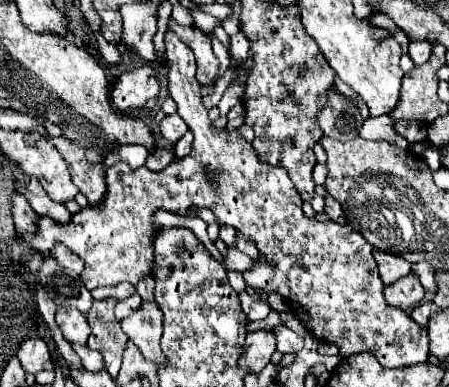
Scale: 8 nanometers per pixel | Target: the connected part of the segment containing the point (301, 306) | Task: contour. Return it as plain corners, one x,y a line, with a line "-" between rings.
167,28
167,32
165,32
165,54
167,54
167,60
169,60
167,66
169,66
169,92
171,92
171,98
177,102
177,114
189,124
189,128
191,128
191,132
193,132
193,136
195,136
191,154
185,156
185,158
181,158
181,160
177,160
177,162
173,162
169,168
165,168
165,170
161,170
161,172
151,172
151,170
147,170
145,166
141,166
141,168
137,168
137,170
131,170
129,164
125,164
125,162
117,162
117,164
113,164
113,166
107,170
107,176
105,176
105,178
107,178
107,194
105,194
105,200
101,202
101,206
97,206
97,208
93,208
93,206
83,208
83,210
77,212
77,214
71,218
71,222
65,224
65,226
59,224
59,222
55,222
55,220
51,220
49,216
39,216
37,226
35,226
35,232
23,232
23,238
25,238
35,250
41,250
41,252
49,252
55,244
61,242
61,244
65,244
67,248
71,248
71,252
79,254
79,256
85,260
85,270
81,272
81,280
83,280
83,284
87,286
87,290
95,290
95,288
99,288
99,286
115,286
115,284
125,282
125,280
131,282
131,284
137,284
145,274
151,272
151,266
153,266
151,212
155,212
157,208
165,208
165,210
169,210
169,212
189,214
189,208
193,208
193,206
205,206
205,208
213,210
215,216
217,216
223,224
235,226
235,228
241,230
249,240
255,242
255,246
257,246
257,250
259,250
259,258
255,260
255,266
249,270
249,276
243,276
245,282
247,282
247,286
251,286
251,288
255,288
255,290
263,290
265,294
275,292
275,294
283,296
283,298
287,300
287,304
289,304
291,314
295,314
295,316
305,324
305,328
307,328
313,336
317,336
319,340
325,340
325,342
335,344
335,346
341,350
341,356
351,356
351,354
357,354
357,352
371,352
371,354
375,354
377,360
379,360
383,366
387,366
387,368
399,368
399,366
413,366
413,364
429,362
429,346
427,346
429,338
427,338
423,326
415,324
415,322
413,322
407,314
403,314
403,310
399,310
399,308
397,308
397,310
385,310
385,298
383,298
383,288
385,288
385,284
383,284
381,278
379,278
377,264
375,264
375,258
373,258
373,254
371,254
371,252
373,252
373,246
371,246
363,236
359,236
359,232
355,232
351,226
341,226
341,224
337,224
337,222
325,222
325,224
323,224
323,222
317,222
317,220
307,218
307,216
303,214
303,210
301,210
301,196
299,196
299,192
295,190
293,182
289,180
287,170
277,168
277,166
269,166
269,164
265,164
265,162
259,162
257,156
255,156
255,152
253,152
253,148
251,148
251,144
245,142
235,130
233,130
233,134
227,134
227,132
217,134
217,132
213,130
213,122
209,120
209,116
207,116
207,108
205,108
203,102
201,102
201,84
195,80
195,56
193,56
191,48
187,48
187,44
183,44
183,42
179,40
179,36
175,36
175,32
171,32
169,28

